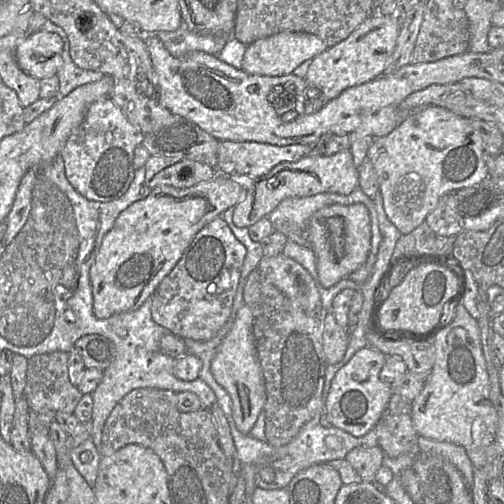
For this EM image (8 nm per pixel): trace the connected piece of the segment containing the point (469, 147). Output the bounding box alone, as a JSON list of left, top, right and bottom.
[366,106,489,235]

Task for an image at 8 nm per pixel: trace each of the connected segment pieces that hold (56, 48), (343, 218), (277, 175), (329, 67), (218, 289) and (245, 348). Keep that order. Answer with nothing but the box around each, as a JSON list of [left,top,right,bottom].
[[16,31,63,80],[308,203,371,287],[230,149,358,228],[305,14,400,114],[151,217,246,341],[211,304,266,435]]

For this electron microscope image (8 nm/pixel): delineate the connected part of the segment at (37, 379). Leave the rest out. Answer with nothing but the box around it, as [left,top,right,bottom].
[24,352,82,435]

